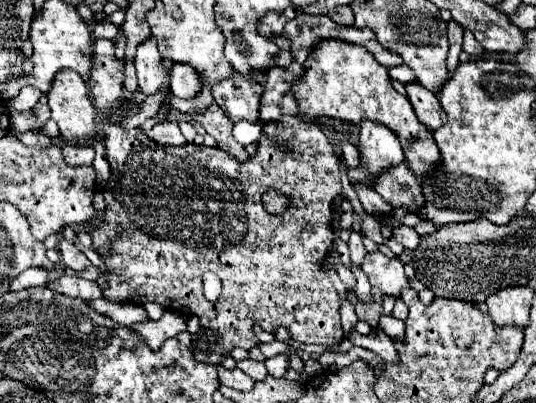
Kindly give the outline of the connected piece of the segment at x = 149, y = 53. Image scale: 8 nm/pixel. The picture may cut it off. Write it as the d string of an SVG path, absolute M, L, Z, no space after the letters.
M153 38L137 46L135 68L139 90L145 96L155 96L163 92L163 86L169 84L169 72L161 66L161 56L157 52L157 44L153 44Z

